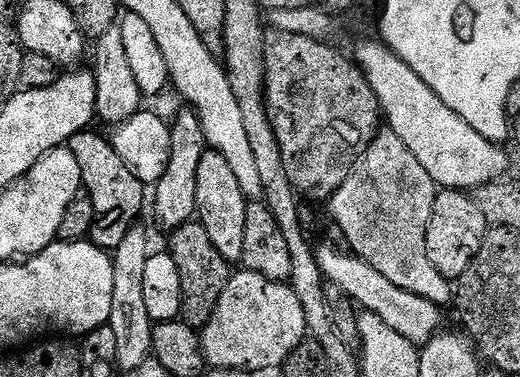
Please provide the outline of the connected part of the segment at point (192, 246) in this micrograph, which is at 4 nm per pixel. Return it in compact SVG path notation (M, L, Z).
M197 222L181 226L170 233L169 240L171 257L173 262L177 262L177 274L181 274L182 319L186 320L189 327L201 330L215 313L217 302L233 275L232 265L225 258L221 258L221 254L217 254L217 246L213 246L213 242L209 242L209 234L205 234L205 226Z

